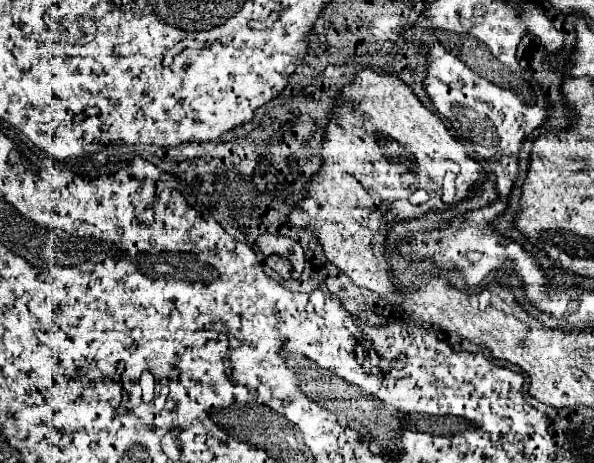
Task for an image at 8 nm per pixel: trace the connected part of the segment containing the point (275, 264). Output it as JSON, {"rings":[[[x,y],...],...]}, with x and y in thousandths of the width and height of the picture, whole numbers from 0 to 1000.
{"rings":[[[455,551],[455,555],[448,555],[448,572],[451,577],[458,577],[471,598],[478,598],[481,607],[488,603],[488,568],[478,559],[478,555],[471,555],[471,551]]]}

